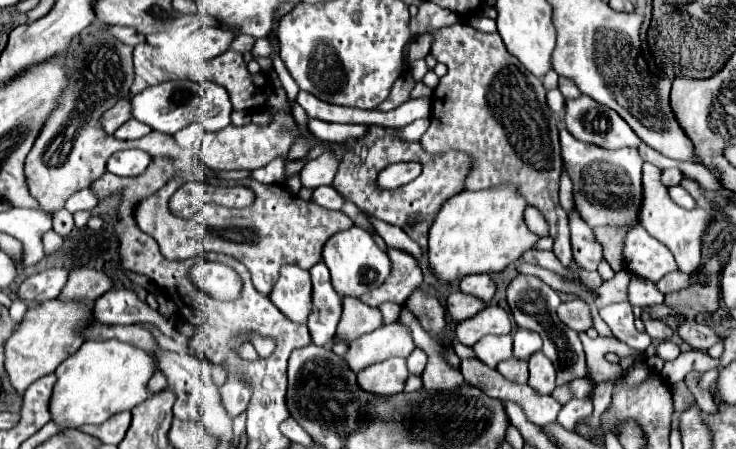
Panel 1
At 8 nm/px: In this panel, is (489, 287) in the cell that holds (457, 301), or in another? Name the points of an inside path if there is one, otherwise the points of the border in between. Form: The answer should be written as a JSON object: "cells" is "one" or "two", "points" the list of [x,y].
{"cells":"two","points":[[457,289],[459,291],[465,292],[466,294],[470,294],[470,296],[475,296],[476,298],[478,298],[478,300],[481,300],[485,305]]}

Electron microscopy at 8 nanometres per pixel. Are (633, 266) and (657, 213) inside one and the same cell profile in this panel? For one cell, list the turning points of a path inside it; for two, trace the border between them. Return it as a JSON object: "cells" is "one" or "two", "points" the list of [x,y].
{"cells":"two","points":[[638,225],[645,228],[648,234],[653,235],[656,240],[660,241],[672,252],[678,264],[678,270]]}

